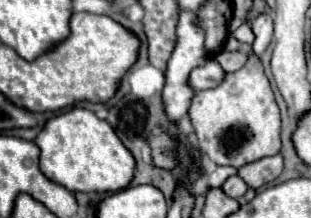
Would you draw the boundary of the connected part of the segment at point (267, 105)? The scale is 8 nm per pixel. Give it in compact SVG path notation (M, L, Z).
M250 54L246 64L240 70L224 74L224 80L216 88L196 92L188 110L188 118L190 118L200 152L218 166L240 168L244 164L250 164L280 152L280 112L278 112L278 104L274 100L270 82L264 74L262 62L256 54Z

